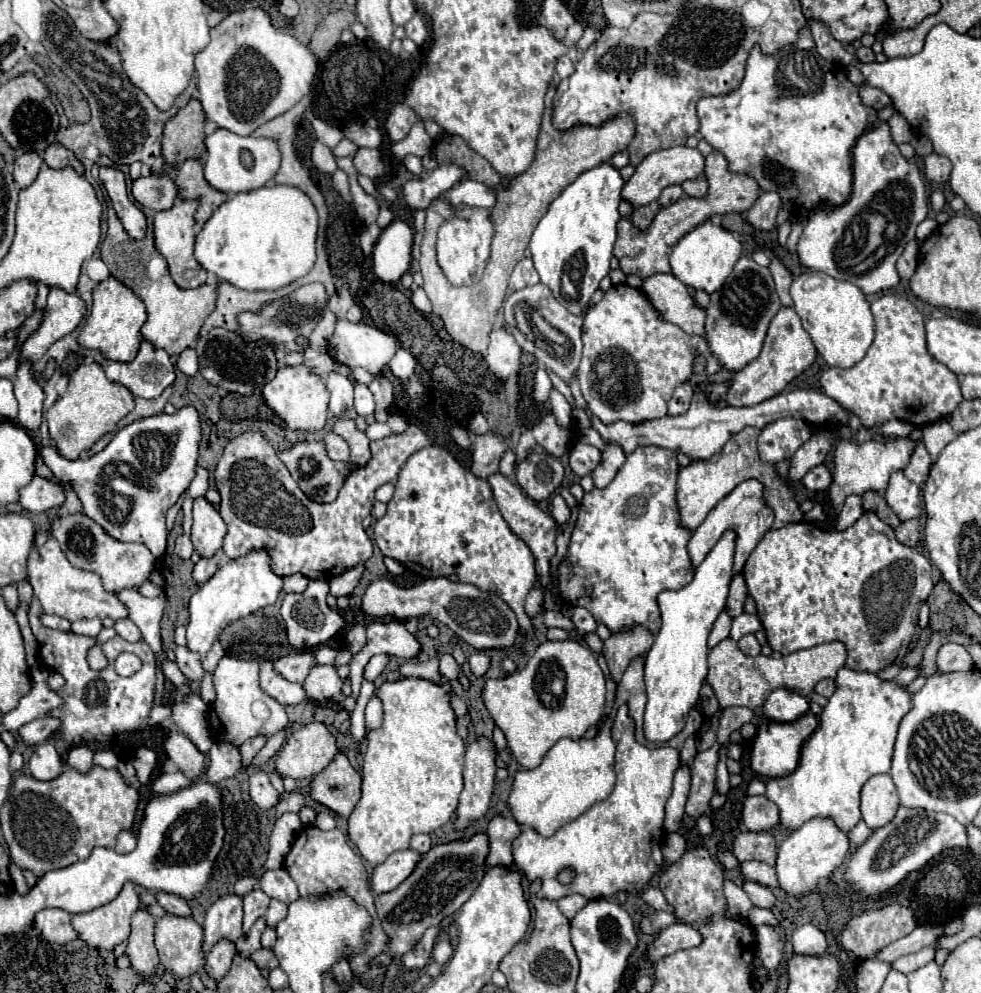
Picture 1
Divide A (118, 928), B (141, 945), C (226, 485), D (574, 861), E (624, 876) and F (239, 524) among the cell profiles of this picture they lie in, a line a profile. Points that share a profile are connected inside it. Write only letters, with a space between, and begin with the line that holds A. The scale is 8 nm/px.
A
B
C F
D E

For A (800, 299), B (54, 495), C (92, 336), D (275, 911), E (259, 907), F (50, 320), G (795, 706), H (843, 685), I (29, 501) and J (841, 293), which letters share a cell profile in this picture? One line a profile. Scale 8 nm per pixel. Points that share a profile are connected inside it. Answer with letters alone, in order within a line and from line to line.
A J
B I
C
D
E
F
G
H

